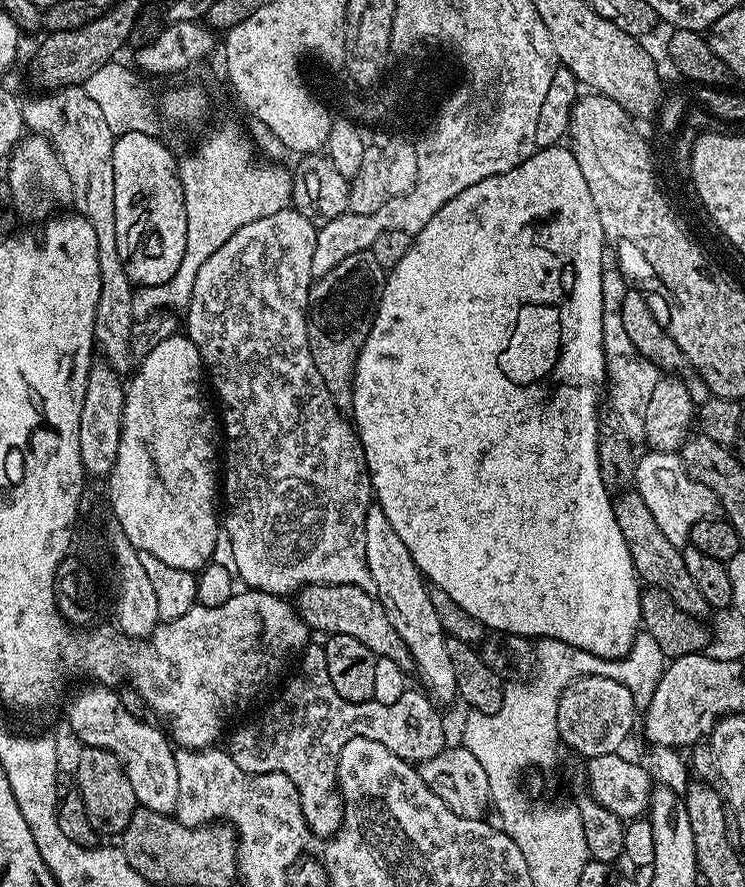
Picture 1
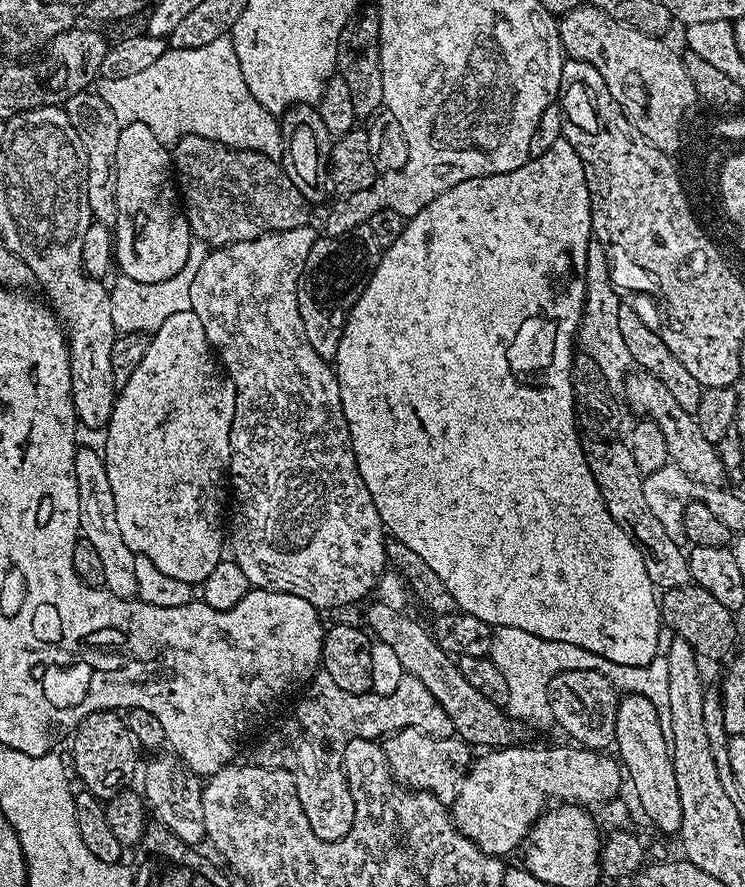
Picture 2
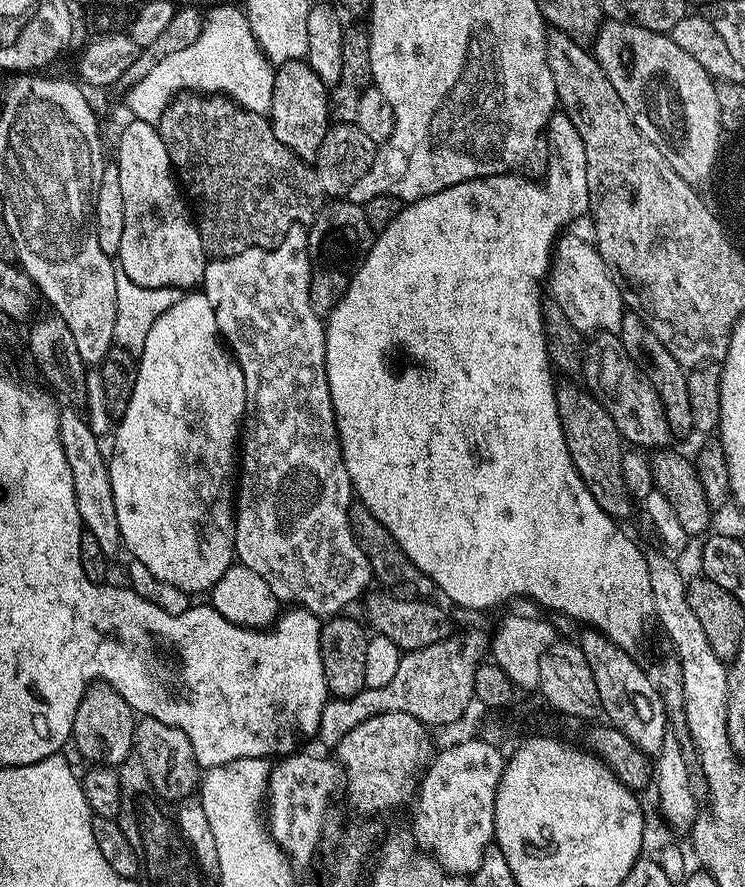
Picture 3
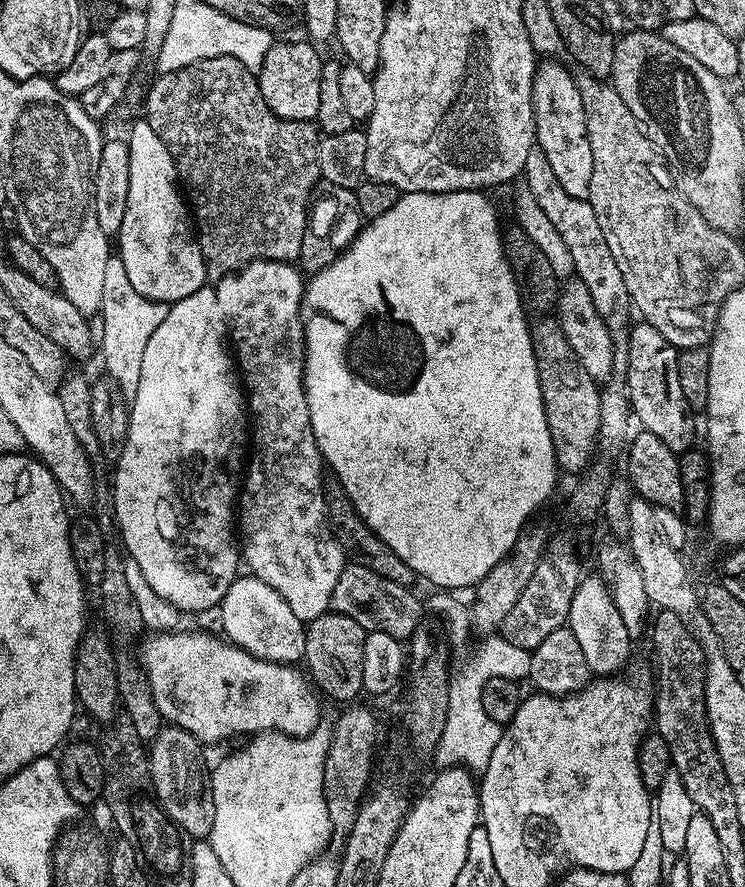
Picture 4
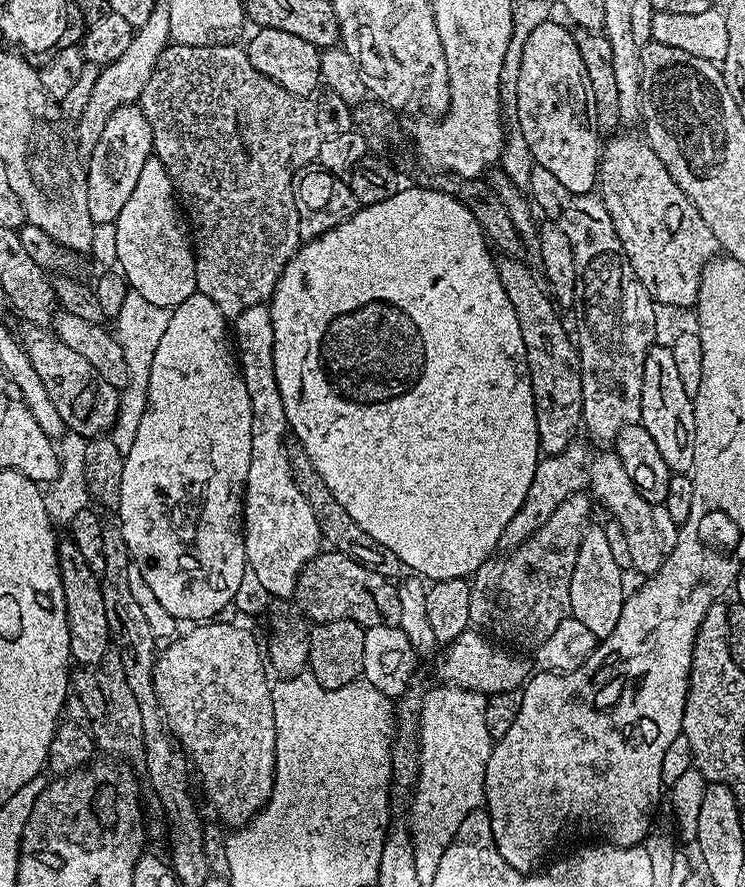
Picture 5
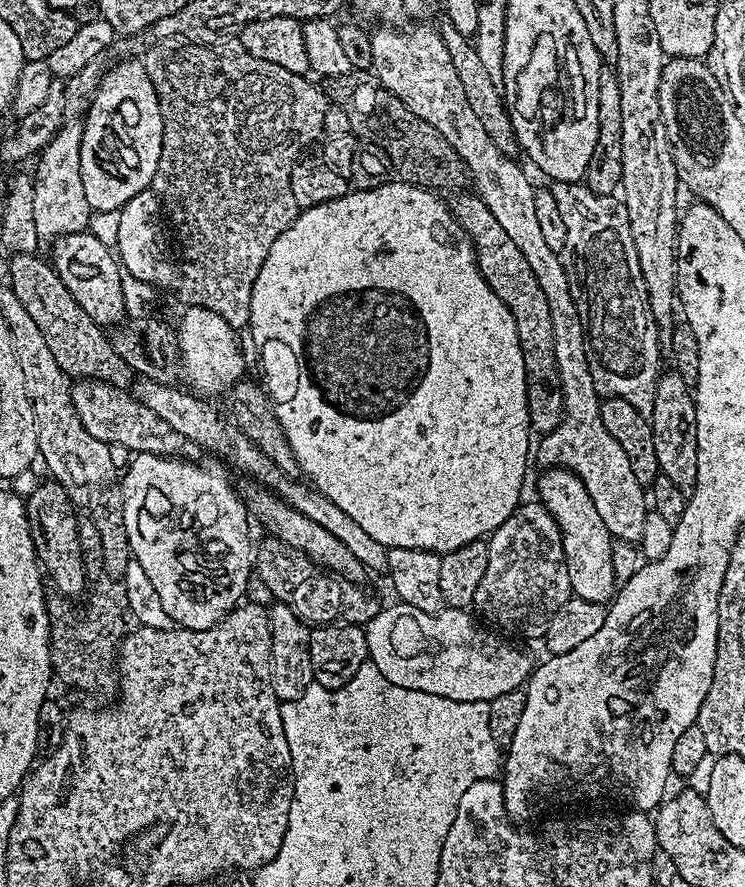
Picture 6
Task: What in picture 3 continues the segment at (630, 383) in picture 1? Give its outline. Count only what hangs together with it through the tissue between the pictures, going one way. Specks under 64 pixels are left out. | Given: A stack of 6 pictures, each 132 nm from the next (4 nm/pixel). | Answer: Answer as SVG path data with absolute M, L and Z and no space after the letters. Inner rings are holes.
M561 235L554 249L554 263L550 269L551 299L582 334L619 333L626 305L620 297L619 286L612 281L608 261L600 255L600 249L591 239L568 235Z

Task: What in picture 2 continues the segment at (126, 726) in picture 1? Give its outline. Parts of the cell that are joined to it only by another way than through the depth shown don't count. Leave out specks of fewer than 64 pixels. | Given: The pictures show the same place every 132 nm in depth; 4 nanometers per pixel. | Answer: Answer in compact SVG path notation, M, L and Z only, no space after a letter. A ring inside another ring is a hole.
M156 754L148 765L143 765L142 780L144 776L144 788L142 787L142 795L146 801L147 807L150 809L157 821L165 824L178 838L182 838L182 842L193 846L199 845L199 840L205 839L204 831L204 815L202 814L202 787L201 777L195 772L191 772L184 761L175 754L167 754L168 756L160 756L164 754Z

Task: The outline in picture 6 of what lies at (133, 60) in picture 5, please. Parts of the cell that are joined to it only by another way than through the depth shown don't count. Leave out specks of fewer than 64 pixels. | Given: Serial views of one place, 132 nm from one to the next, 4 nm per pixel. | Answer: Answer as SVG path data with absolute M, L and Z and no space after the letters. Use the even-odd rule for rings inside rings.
M65 119L59 130L38 153L34 171L34 226L38 229L40 248L51 249L56 240L64 235L83 232L88 226L88 216L93 213L86 202L86 190L82 190L82 162L80 143L84 133L83 119Z

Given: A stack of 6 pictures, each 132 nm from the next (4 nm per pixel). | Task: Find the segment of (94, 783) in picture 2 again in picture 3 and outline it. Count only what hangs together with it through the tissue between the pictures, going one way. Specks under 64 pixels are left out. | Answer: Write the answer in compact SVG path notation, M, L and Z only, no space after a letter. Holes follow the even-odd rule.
M95 683L93 690L85 697L80 709L72 715L71 743L92 766L119 766L128 756L133 755L136 739L137 713L109 684Z

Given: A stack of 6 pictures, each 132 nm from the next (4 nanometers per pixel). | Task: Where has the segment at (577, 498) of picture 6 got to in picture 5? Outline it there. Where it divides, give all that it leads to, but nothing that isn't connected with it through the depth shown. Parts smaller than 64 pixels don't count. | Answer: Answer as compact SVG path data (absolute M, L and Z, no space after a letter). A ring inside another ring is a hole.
M603 527L585 528L582 542L578 546L578 562L574 562L574 574L570 578L570 606L574 619L587 626L597 638L609 636L614 626L618 626L618 618L626 599L624 576L618 562L614 562L614 553L606 543Z

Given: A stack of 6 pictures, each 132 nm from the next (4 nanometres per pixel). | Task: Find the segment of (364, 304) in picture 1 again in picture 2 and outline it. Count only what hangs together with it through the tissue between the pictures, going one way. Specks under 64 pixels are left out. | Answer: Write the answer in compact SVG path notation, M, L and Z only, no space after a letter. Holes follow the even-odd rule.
M367 226L352 228L343 236L324 234L312 243L304 263L304 272L300 276L298 306L306 336L323 360L335 361L344 324L354 302L358 302L362 290L366 290L372 272L380 261L381 251L374 231Z

